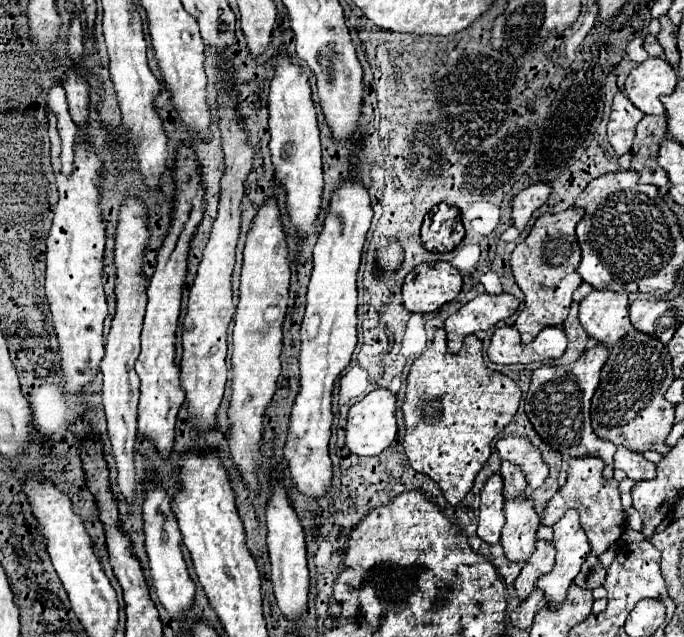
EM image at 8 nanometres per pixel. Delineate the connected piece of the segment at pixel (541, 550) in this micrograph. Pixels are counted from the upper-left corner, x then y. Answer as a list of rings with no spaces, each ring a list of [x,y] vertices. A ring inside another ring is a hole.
[[[537,540],[537,546],[533,550],[533,554],[529,556],[529,560],[523,564],[519,578],[515,580],[515,590],[517,596],[521,600],[525,600],[525,596],[529,596],[535,590],[535,584],[541,576],[545,576],[553,564],[555,564],[555,546],[547,540]]]

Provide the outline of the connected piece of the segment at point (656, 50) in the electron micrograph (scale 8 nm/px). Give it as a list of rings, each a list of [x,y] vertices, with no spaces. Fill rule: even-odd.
[[[647,34],[647,36],[645,36],[643,48],[645,48],[645,52],[647,52],[649,56],[663,56],[663,48],[659,46],[657,38],[655,38],[655,36],[651,36],[651,34]]]

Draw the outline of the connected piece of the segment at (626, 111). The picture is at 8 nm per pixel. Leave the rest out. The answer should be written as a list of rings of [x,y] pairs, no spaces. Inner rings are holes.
[[[621,92],[615,94],[609,124],[607,124],[607,136],[619,156],[631,150],[635,126],[641,118],[643,118],[643,112],[639,108],[635,108],[635,104],[625,94],[621,94]]]

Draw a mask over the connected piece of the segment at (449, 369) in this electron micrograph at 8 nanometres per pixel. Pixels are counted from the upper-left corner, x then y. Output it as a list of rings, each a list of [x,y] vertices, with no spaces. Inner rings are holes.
[[[439,328],[435,332],[429,350],[423,352],[413,362],[407,376],[405,400],[401,408],[407,426],[403,446],[411,462],[411,468],[421,474],[425,472],[429,478],[433,478],[451,506],[459,504],[465,498],[465,494],[473,488],[473,480],[479,474],[479,470],[489,460],[493,438],[513,420],[519,408],[519,400],[521,400],[521,388],[509,376],[485,366],[481,356],[481,340],[475,334],[469,334],[465,338],[459,354],[451,354],[447,348],[447,334],[443,328]]]

